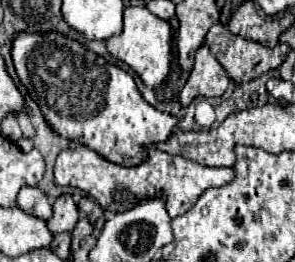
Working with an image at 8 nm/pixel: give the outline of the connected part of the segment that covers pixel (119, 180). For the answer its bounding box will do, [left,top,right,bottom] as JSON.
[55,144,235,218]

